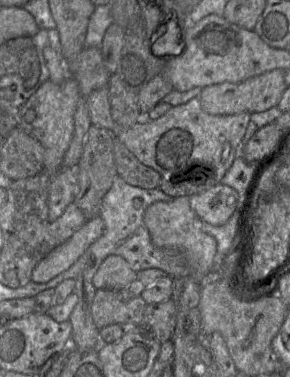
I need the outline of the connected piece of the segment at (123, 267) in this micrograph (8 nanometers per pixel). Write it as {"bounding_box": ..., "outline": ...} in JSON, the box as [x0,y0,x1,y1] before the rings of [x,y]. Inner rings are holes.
{"bounding_box":[92,255,136,290],"outline":[[[109,255],[100,264],[92,283],[96,289],[125,290],[135,279],[136,272],[119,255]]]}

